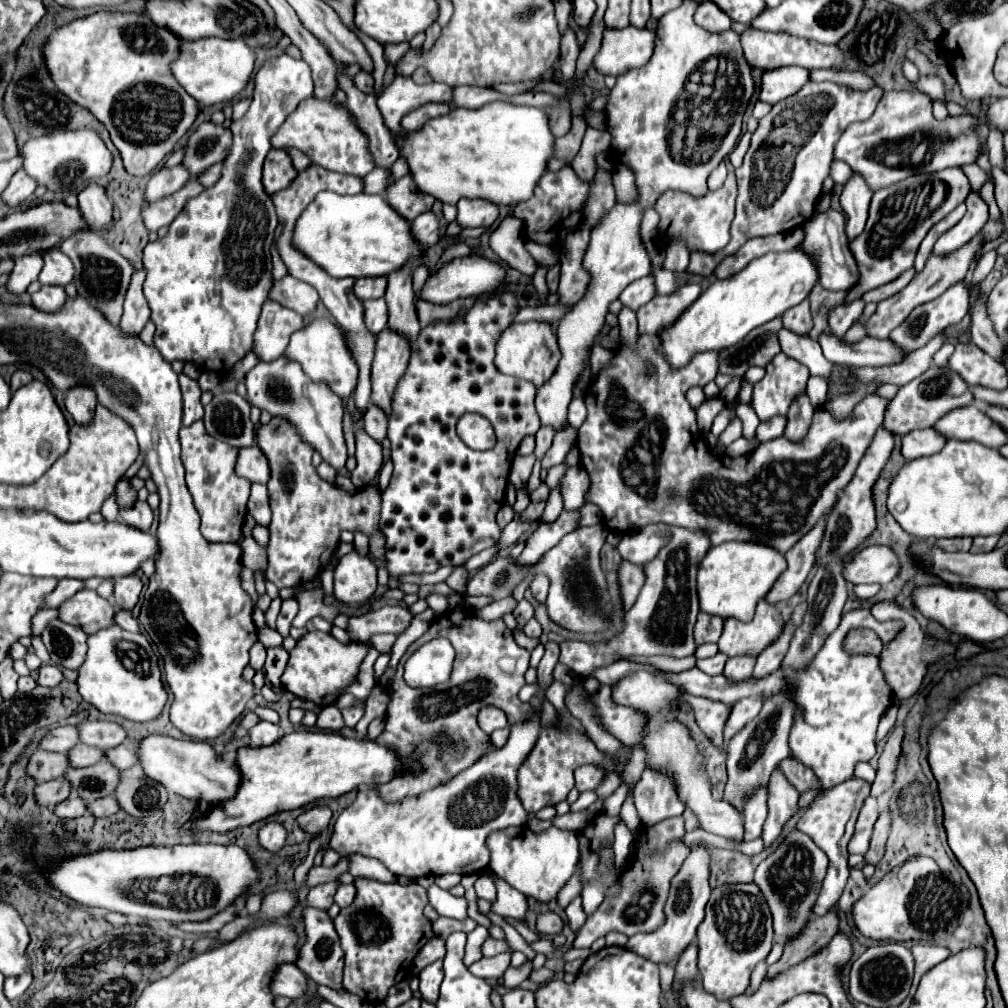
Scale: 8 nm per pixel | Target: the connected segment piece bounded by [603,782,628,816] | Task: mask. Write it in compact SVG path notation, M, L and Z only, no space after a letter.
M621 783L613 795L607 798L603 803L604 812L609 816L619 815L621 806L626 798L628 785Z

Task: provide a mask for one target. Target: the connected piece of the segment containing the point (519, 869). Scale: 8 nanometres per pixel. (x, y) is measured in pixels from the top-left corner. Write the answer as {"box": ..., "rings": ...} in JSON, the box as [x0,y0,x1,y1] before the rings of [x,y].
{"box":[486,826,580,902],"rings":[[[526,826],[502,828],[488,834],[486,848],[490,852],[488,868],[522,894],[540,902],[550,902],[552,898],[556,898],[560,888],[572,876],[580,856],[578,834],[572,830],[560,830],[556,826],[550,826],[542,832],[532,832]]]}

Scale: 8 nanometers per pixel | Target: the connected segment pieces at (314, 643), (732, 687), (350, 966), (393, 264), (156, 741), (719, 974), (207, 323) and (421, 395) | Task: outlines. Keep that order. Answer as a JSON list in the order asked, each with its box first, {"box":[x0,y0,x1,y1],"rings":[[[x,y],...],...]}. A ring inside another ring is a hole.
[{"box":[282,632,370,706],"rings":[[[308,632],[304,638],[296,642],[296,646],[290,652],[288,666],[282,674],[282,684],[286,690],[290,690],[294,696],[310,700],[318,706],[328,706],[340,696],[340,688],[356,676],[356,668],[360,666],[360,660],[368,654],[370,644],[364,642],[352,642],[352,644],[340,644],[332,634],[324,632]]]},{"box":[666,608,904,790],"rings":[[[860,608],[852,610],[842,616],[840,626],[828,636],[824,648],[816,654],[816,660],[806,670],[792,672],[784,676],[780,670],[776,674],[766,676],[764,680],[744,680],[740,684],[728,684],[724,676],[710,676],[700,672],[698,668],[674,674],[666,672],[666,680],[684,688],[688,694],[694,696],[710,696],[712,700],[724,700],[726,704],[734,704],[744,696],[770,696],[772,692],[782,690],[782,686],[794,686],[794,700],[796,700],[796,720],[790,732],[790,748],[792,756],[798,758],[802,764],[814,768],[816,776],[822,780],[822,786],[828,790],[836,784],[846,782],[854,774],[854,766],[858,762],[868,762],[876,754],[876,726],[884,712],[890,706],[900,706],[902,702],[894,696],[894,690],[888,686],[886,676],[880,668],[878,656],[850,656],[842,650],[842,636],[848,630],[866,626],[872,628],[884,644],[892,642],[904,628],[900,620],[890,622],[876,622],[876,618]]]},{"box":[334,878,434,1004],"rings":[[[356,878],[354,884],[358,888],[356,900],[348,908],[340,910],[340,914],[334,918],[334,926],[340,928],[340,944],[344,950],[344,988],[360,996],[366,1004],[384,1002],[388,990],[410,974],[408,966],[412,964],[420,948],[434,938],[432,922],[424,916],[424,908],[428,906],[428,892],[416,882],[402,886],[402,884],[382,884],[378,880]]]},{"box":[292,192,424,278],"rings":[[[320,192],[296,220],[292,246],[334,278],[388,276],[404,266],[406,260],[418,264],[424,250],[412,238],[410,224],[402,220],[384,196],[364,192],[356,196]]]},{"box":[136,734,240,806],"rings":[[[150,734],[138,742],[136,752],[142,770],[150,780],[162,784],[172,794],[196,798],[200,804],[214,806],[222,800],[232,798],[240,782],[240,772],[236,764],[220,760],[220,756],[206,742],[176,740],[164,734]]]},{"box":[698,884,772,1000],"rings":[[[726,884],[712,890],[706,904],[706,918],[698,926],[698,972],[704,990],[718,1000],[730,1000],[746,990],[754,966],[772,950],[772,916],[756,884]]]},{"box":[144,54,314,372],"rings":[[[282,54],[278,58],[272,58],[268,62],[262,64],[262,68],[256,72],[254,76],[254,96],[252,96],[252,104],[248,108],[248,112],[240,118],[240,120],[234,120],[230,130],[232,130],[232,136],[234,136],[234,142],[232,142],[232,148],[228,152],[228,156],[224,158],[222,162],[222,176],[220,180],[202,190],[198,196],[190,198],[188,204],[182,208],[182,212],[176,216],[176,220],[170,224],[168,228],[168,234],[164,238],[158,238],[150,244],[146,244],[144,248],[144,268],[146,268],[146,280],[144,280],[144,298],[150,306],[150,320],[156,324],[156,334],[154,334],[154,346],[158,348],[158,352],[162,354],[162,358],[166,362],[174,362],[174,358],[184,358],[188,362],[194,362],[206,370],[214,370],[214,372],[228,372],[236,362],[240,362],[248,352],[252,352],[252,336],[256,332],[256,324],[258,324],[258,316],[260,316],[260,310],[262,310],[262,304],[266,300],[266,294],[268,294],[268,288],[272,284],[272,256],[270,256],[270,244],[272,244],[272,238],[274,238],[274,230],[278,226],[278,216],[276,216],[276,210],[274,210],[274,204],[272,204],[272,198],[270,194],[266,194],[264,186],[262,186],[262,162],[268,154],[268,150],[272,148],[270,144],[270,136],[276,132],[276,128],[282,124],[282,120],[288,116],[288,112],[294,112],[296,106],[304,100],[304,98],[310,98],[314,94],[314,82],[312,82],[312,72],[310,72],[310,66],[302,60],[294,60],[290,58],[288,54]]]},{"box":[380,292,540,588],"rings":[[[496,292],[478,300],[470,310],[454,320],[434,320],[422,328],[410,346],[410,360],[404,376],[398,380],[392,396],[388,438],[392,442],[394,472],[386,490],[382,490],[380,530],[386,536],[388,588],[400,586],[400,576],[416,572],[436,572],[442,566],[462,566],[474,554],[494,546],[502,534],[496,524],[496,512],[502,506],[508,474],[516,450],[526,434],[536,434],[540,418],[534,408],[536,386],[528,380],[506,376],[494,366],[494,346],[500,334],[514,322],[518,312],[516,294]],[[476,412],[490,420],[498,442],[492,450],[470,450],[456,434],[456,422],[462,414]]]}]

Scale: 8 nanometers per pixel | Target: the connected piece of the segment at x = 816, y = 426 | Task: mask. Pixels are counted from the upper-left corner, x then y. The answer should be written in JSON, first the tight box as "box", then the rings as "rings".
{"box":[578,334,888,552],"rings":[[[642,334],[636,342],[636,346],[628,346],[624,344],[620,338],[618,340],[612,340],[610,336],[600,336],[600,346],[610,350],[612,352],[612,358],[610,358],[610,364],[602,366],[602,370],[598,372],[598,378],[594,378],[584,394],[584,402],[586,402],[586,408],[588,408],[588,418],[586,422],[582,424],[582,428],[578,430],[578,448],[580,448],[580,460],[590,476],[590,500],[592,504],[596,504],[600,510],[602,510],[602,516],[604,516],[604,524],[608,526],[608,530],[612,532],[618,532],[618,534],[626,534],[626,532],[632,532],[636,528],[642,528],[646,524],[658,524],[658,522],[666,522],[670,526],[680,526],[680,528],[690,528],[690,530],[702,530],[706,532],[706,536],[710,538],[710,544],[712,546],[718,546],[722,542],[732,542],[732,540],[738,540],[738,542],[758,542],[758,544],[764,544],[764,546],[770,546],[778,552],[788,552],[814,524],[816,520],[826,514],[830,510],[830,506],[836,502],[838,498],[838,492],[840,488],[844,488],[856,468],[858,468],[858,460],[862,460],[862,456],[866,454],[876,430],[882,426],[884,422],[884,412],[888,408],[888,402],[886,398],[882,396],[868,396],[868,400],[860,402],[856,406],[856,412],[852,412],[852,416],[848,416],[848,420],[832,420],[830,412],[826,410],[818,410],[814,414],[814,420],[808,428],[808,434],[800,440],[800,442],[792,442],[792,440],[784,440],[784,436],[776,438],[776,440],[768,440],[764,444],[760,444],[760,448],[756,448],[752,454],[746,454],[746,456],[736,456],[736,458],[730,458],[730,466],[726,466],[720,458],[712,456],[710,454],[710,448],[706,444],[706,440],[702,436],[698,436],[698,426],[696,426],[696,416],[694,416],[694,410],[692,406],[688,404],[686,400],[686,390],[692,388],[692,386],[698,386],[698,384],[708,384],[716,378],[718,374],[718,354],[716,352],[702,352],[700,356],[696,356],[696,360],[692,360],[692,364],[688,364],[688,368],[682,368],[682,370],[676,370],[676,372],[670,372],[670,368],[664,364],[664,358],[656,354],[656,344],[660,344],[660,340],[656,340],[656,336],[648,336],[648,334]]]}

